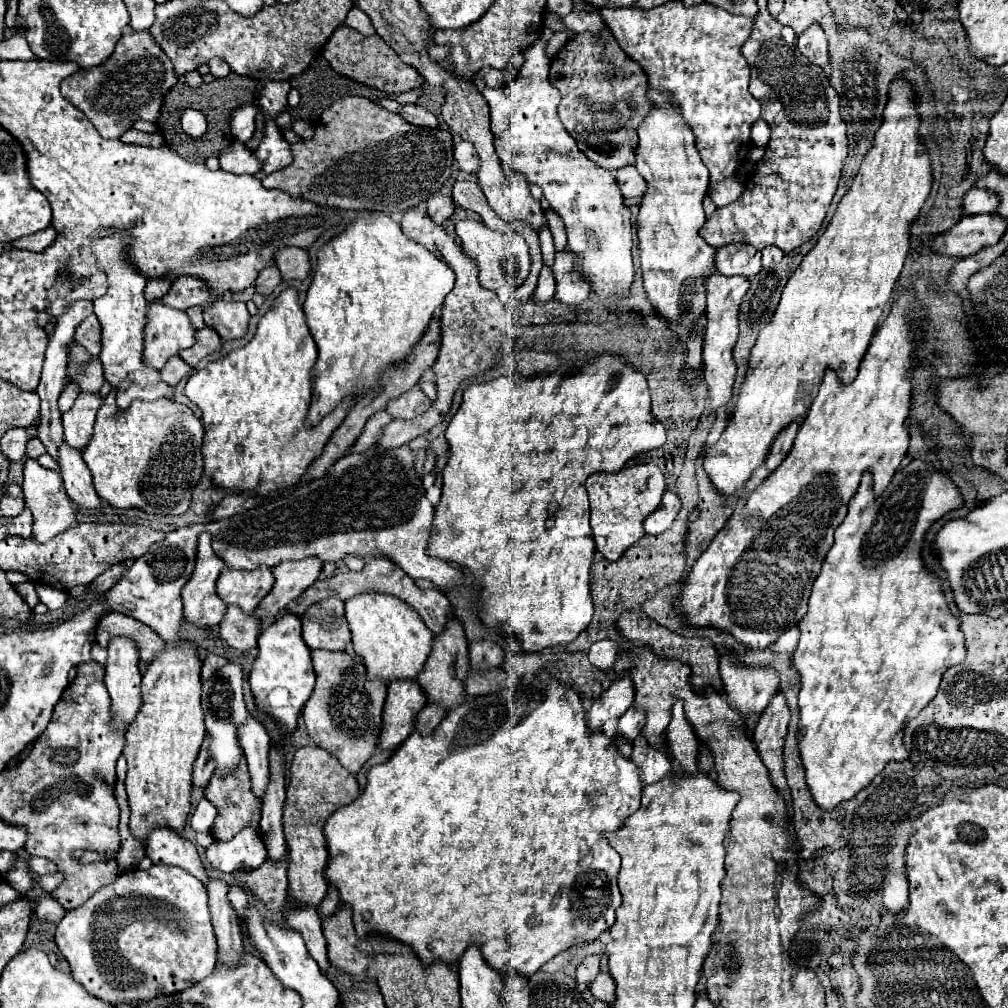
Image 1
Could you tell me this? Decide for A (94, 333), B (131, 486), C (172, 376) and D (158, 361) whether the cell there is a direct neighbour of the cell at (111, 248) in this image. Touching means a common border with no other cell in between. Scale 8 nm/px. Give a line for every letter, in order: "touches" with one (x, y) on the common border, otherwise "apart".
A: touches (101, 332)
B: touches (135, 400)
C: touches (163, 380)
D: touches (143, 343)

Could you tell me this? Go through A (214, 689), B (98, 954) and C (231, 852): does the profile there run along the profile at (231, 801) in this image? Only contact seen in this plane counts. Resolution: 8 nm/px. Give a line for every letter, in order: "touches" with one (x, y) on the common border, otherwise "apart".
A: touches (235, 765)
B: apart
C: touches (239, 832)

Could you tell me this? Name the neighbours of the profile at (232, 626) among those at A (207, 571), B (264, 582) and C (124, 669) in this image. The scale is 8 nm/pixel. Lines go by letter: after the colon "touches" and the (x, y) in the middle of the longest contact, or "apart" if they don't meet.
A: touches (224, 615)
B: touches (240, 608)
C: apart

